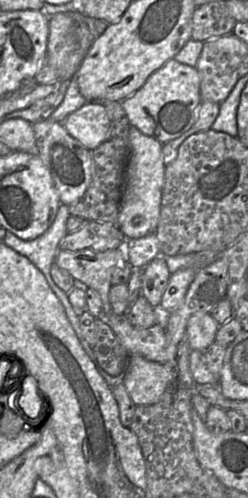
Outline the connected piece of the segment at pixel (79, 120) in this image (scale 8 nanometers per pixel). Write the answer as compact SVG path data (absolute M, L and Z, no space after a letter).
M87 101L62 122L66 131L89 151L97 148L109 133L110 120L101 102Z

